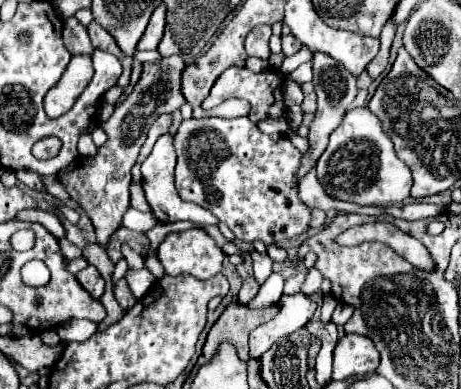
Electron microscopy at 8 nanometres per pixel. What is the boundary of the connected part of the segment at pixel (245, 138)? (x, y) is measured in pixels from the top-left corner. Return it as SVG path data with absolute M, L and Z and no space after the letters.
M191 117L187 121L181 121L173 137L173 145L177 151L175 185L179 189L179 195L185 201L209 209L219 221L227 223L227 227L235 233L239 241L253 243L255 239L261 239L265 245L275 243L288 250L293 247L299 248L301 241L319 231L309 227L311 209L299 199L295 175L301 167L301 153L285 135L265 135L259 131L257 125L249 121L249 117Z

